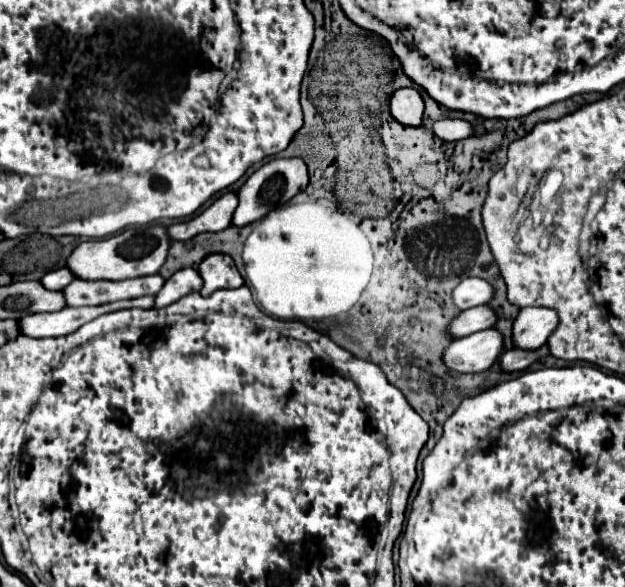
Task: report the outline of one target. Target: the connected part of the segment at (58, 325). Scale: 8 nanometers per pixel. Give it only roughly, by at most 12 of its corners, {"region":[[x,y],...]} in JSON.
{"region":[[154,296],[62,308],[18,320],[30,338],[56,338],[124,308],[152,308]]}

